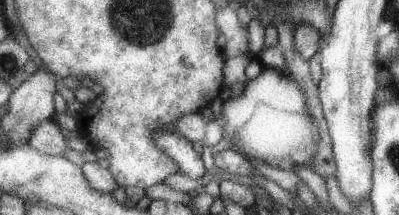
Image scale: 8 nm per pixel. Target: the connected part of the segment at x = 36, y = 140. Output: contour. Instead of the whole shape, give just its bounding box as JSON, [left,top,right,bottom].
[27,120,69,157]

